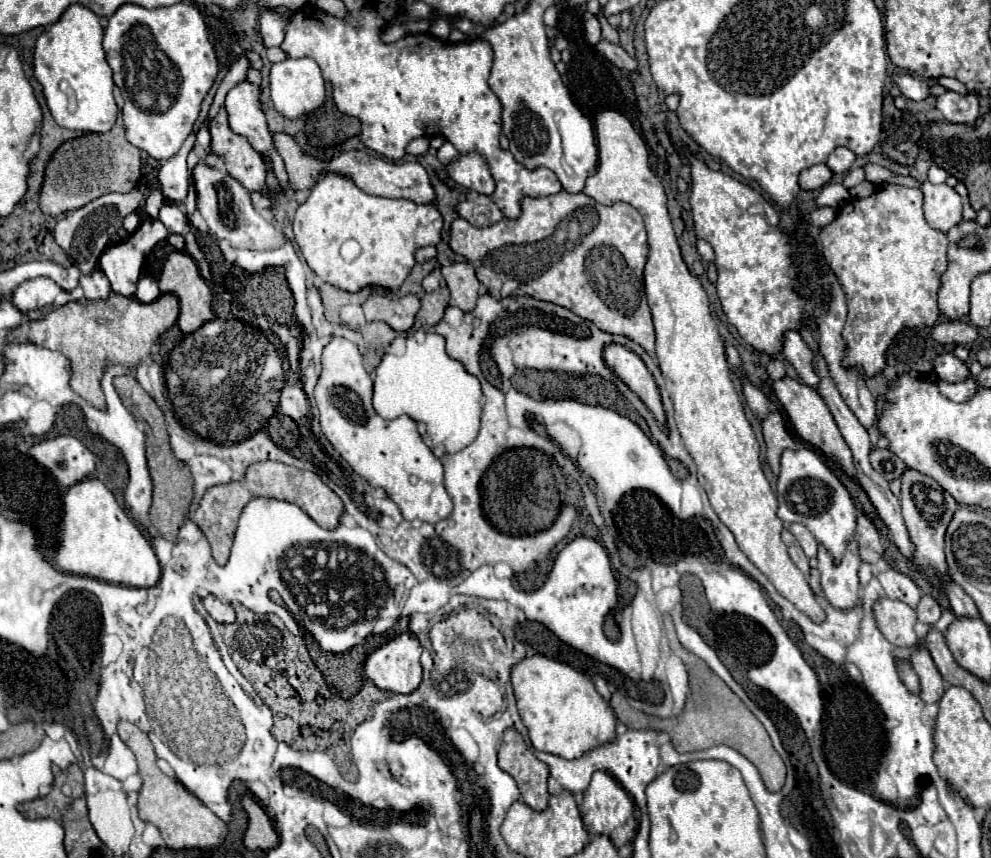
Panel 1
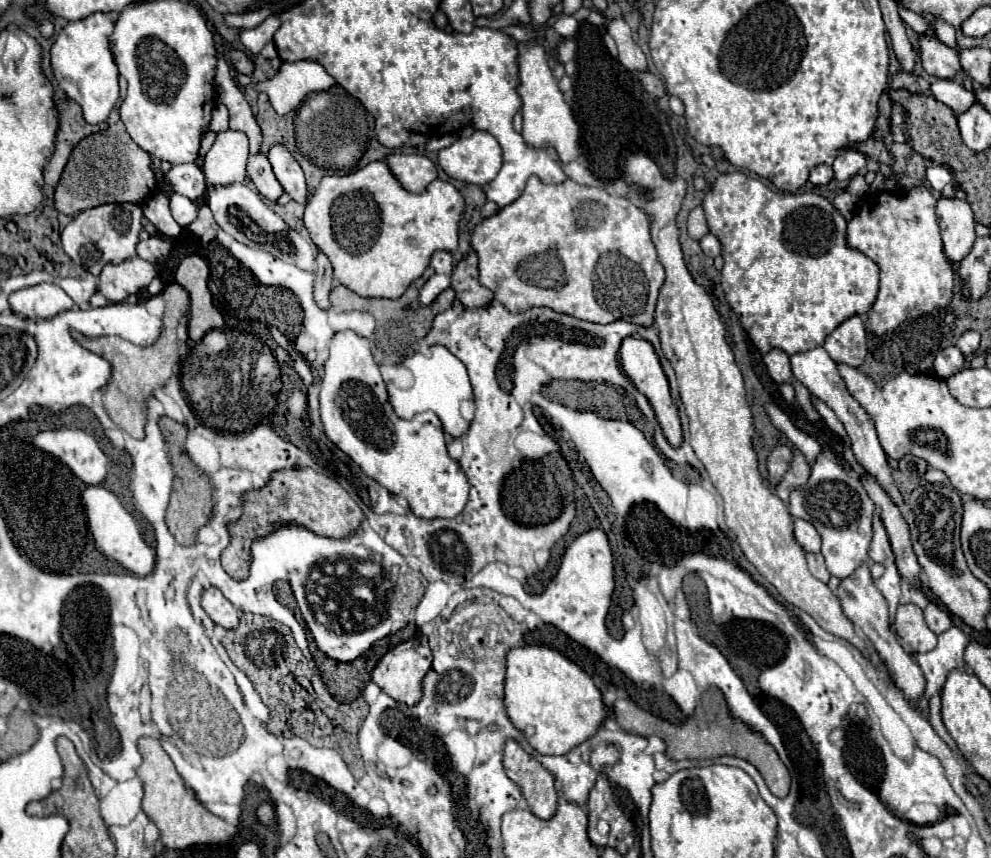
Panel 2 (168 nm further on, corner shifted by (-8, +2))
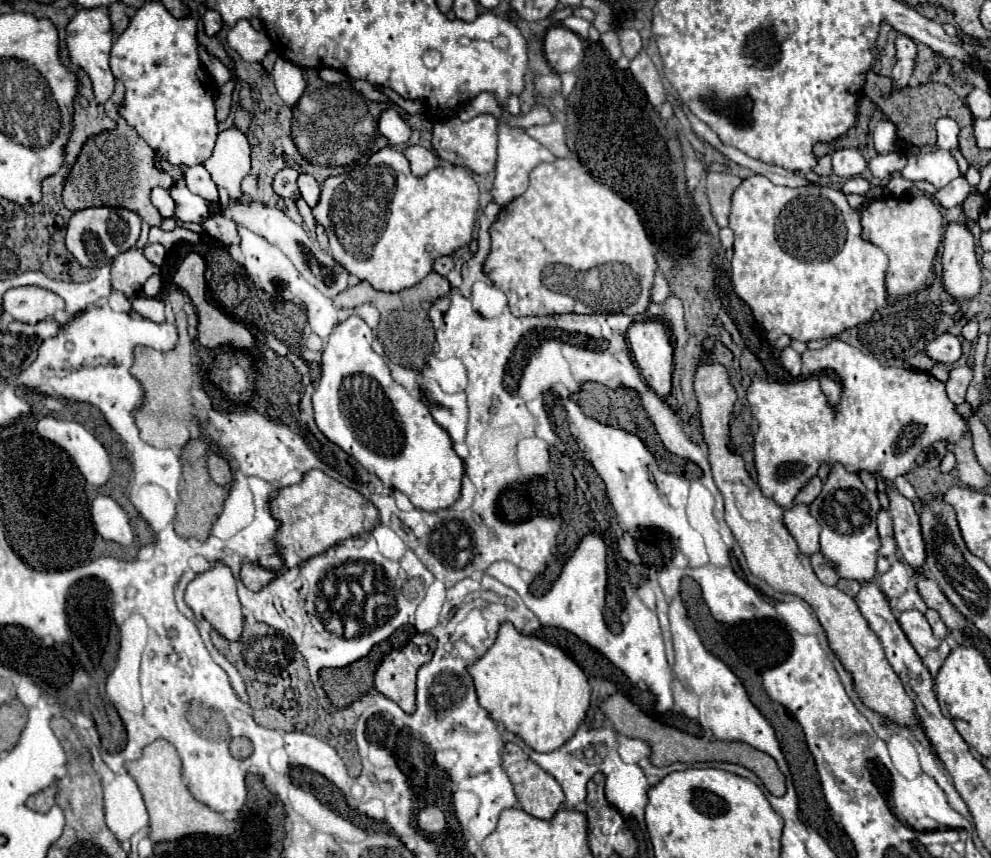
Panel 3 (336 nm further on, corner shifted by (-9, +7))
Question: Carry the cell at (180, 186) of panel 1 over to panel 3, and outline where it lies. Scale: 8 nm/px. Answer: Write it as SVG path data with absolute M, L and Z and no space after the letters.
M194 165L190 167L186 173L184 173L184 179L186 179L186 185L192 193L204 197L206 201L210 203L216 203L218 201L218 189L216 189L216 183L212 181L210 173L202 167L202 165Z

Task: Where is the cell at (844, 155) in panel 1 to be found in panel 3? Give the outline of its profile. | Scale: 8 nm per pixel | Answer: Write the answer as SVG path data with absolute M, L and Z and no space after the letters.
M838 149L832 153L832 167L834 175L850 179L866 171L866 159L862 157L860 149Z

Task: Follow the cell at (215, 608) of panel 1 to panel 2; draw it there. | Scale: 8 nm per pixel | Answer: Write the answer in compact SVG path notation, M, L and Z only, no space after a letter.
M215 586L203 592L201 606L211 616L211 620L223 628L235 628L239 624L239 610Z

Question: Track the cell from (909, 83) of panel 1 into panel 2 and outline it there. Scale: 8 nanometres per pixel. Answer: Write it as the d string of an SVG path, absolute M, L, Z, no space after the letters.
M933 80L931 82L931 94L935 100L947 104L955 114L965 112L975 102L973 92L967 92L955 80Z

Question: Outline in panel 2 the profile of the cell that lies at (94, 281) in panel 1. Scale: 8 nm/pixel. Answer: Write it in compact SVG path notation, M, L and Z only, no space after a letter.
M135 256L121 264L107 264L99 274L99 292L109 302L121 302L129 294L139 292L139 288L149 286L155 276L155 266Z

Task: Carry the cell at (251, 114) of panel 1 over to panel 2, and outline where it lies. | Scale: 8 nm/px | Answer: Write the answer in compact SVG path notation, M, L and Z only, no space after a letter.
M275 144L267 152L267 158L269 158L269 162L273 166L273 172L275 172L277 180L279 180L279 184L283 186L283 190L295 202L305 204L305 200L307 200L307 188L305 188L303 170L297 164L297 160L291 156L291 152L283 144Z

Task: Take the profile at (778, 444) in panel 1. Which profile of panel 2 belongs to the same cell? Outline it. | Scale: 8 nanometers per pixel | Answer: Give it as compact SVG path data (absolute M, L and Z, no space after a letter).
M787 440L787 446L791 446L791 450L795 450L795 454L793 454L791 466L787 468L787 474L783 474L781 482L779 482L777 488L775 488L777 496L779 496L785 504L789 502L789 492L791 492L793 488L803 488L805 482L807 482L807 478L809 478L809 472L811 472L809 464L807 464L805 456L799 452L799 448L797 448L795 444L791 444L789 440Z

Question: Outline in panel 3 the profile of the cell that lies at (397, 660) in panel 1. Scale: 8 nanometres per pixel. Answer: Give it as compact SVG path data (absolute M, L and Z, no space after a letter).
M424 633L424 635L416 635L412 641L408 641L400 649L388 653L384 657L384 661L380 663L376 675L374 675L374 687L376 687L376 691L382 693L386 699L394 701L396 705L400 705L400 709L404 713L412 715L414 709L416 709L416 705L414 705L414 699L416 699L416 671L424 663L428 663L432 659L434 649L436 649L436 639L430 633Z

